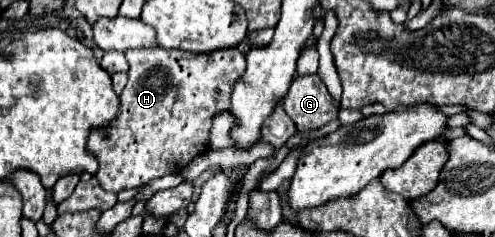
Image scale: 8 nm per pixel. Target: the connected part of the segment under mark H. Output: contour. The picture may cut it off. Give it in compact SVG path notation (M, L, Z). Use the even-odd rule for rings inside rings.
M130 48L126 50L126 60L130 70L128 84L120 94L122 112L106 132L96 130L88 140L88 150L94 152L100 162L96 178L104 190L114 194L124 188L140 188L142 184L166 174L180 174L186 164L190 164L198 154L206 152L212 118L216 114L230 112L230 92L234 88L234 80L246 72L246 58L238 48L210 54L190 54L184 50L164 48Z

